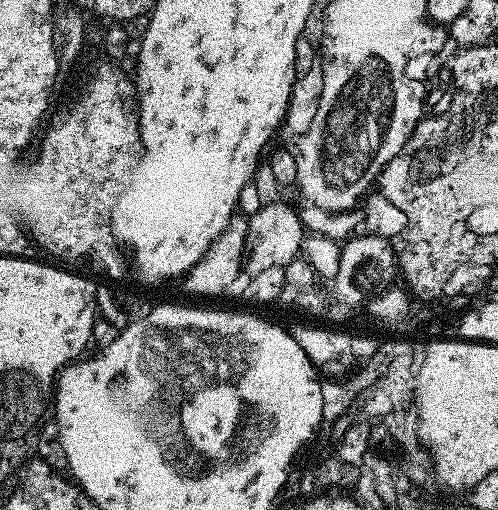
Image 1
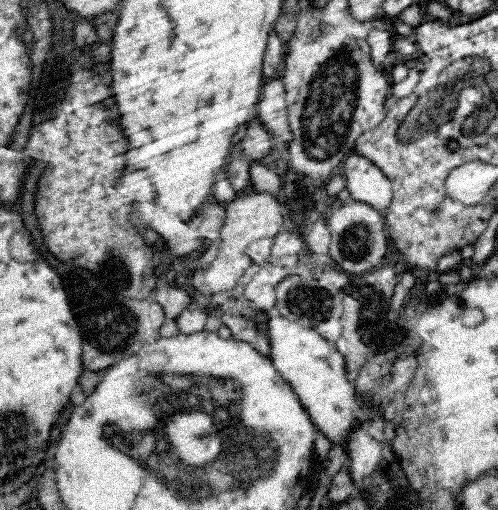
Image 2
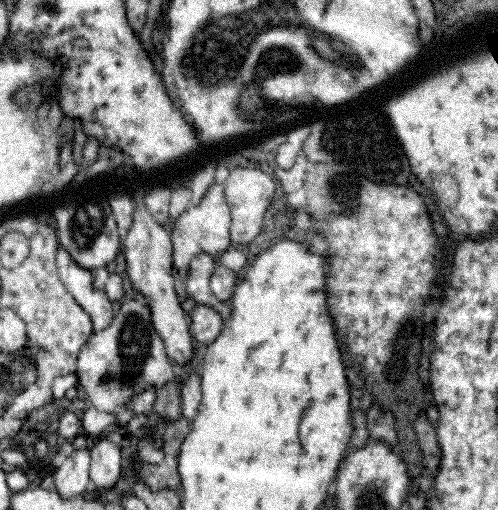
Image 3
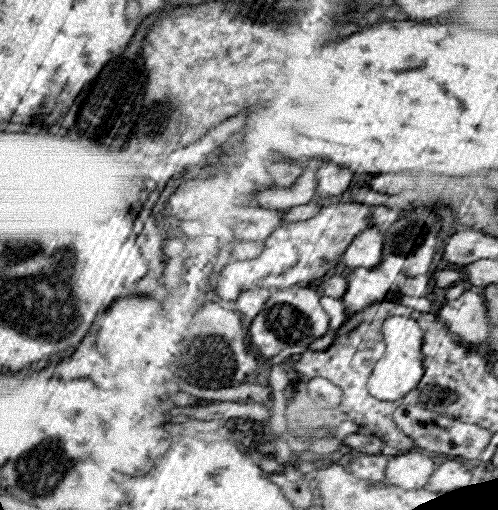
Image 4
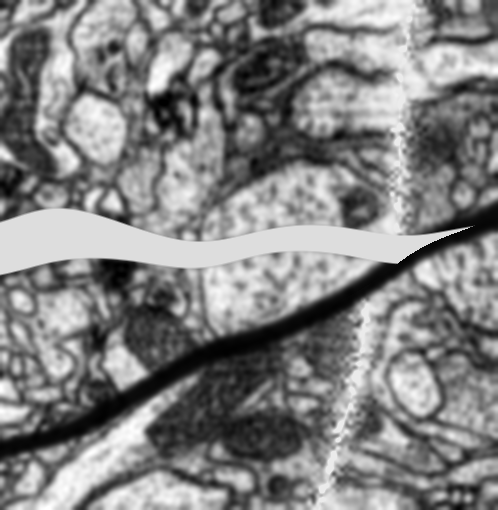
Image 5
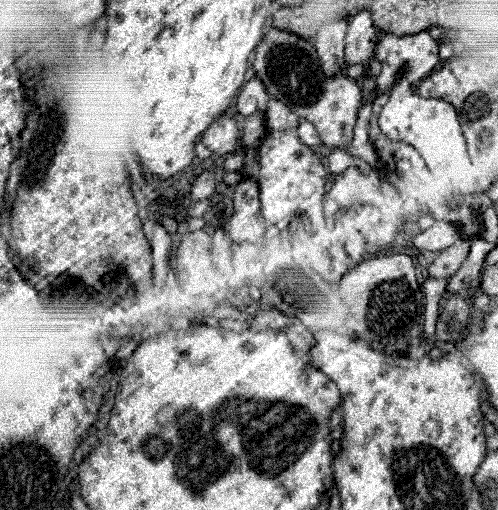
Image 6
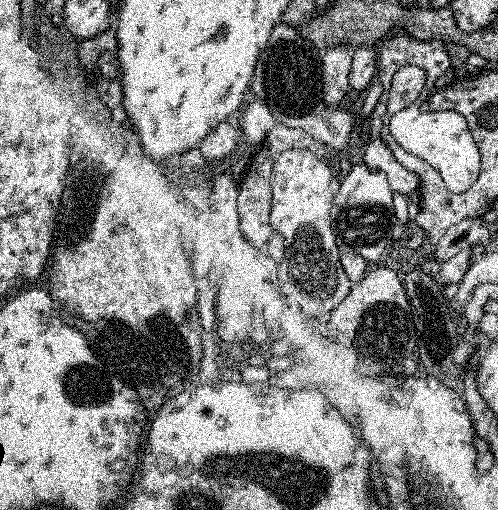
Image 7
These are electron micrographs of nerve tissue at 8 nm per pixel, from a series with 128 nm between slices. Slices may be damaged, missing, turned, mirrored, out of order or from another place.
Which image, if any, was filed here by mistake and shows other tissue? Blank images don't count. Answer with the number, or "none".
5

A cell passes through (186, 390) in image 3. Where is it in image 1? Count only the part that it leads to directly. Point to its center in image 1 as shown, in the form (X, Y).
(305, 54)

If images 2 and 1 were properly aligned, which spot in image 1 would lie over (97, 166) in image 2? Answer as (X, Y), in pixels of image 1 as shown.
(116, 171)

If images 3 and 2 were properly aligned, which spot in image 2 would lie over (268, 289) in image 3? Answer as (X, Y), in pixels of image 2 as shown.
(185, 164)

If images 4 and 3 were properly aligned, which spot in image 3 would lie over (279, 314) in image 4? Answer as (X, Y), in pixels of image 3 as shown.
(96, 229)

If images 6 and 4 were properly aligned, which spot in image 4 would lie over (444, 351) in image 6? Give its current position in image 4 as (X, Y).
(183, 428)

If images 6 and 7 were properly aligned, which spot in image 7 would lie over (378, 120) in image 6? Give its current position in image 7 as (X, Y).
(386, 135)

